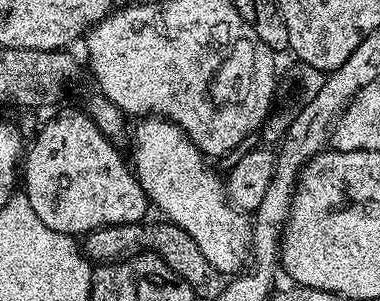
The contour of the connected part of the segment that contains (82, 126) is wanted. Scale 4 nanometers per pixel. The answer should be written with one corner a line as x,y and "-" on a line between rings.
63,112
55,116
35,138
36,144
26,149
21,164
21,188
29,206
51,230
68,234
86,234
96,228
111,228
114,224
139,224
149,209
145,190
135,179
129,164
119,157
112,137
98,128
90,115
79,112

